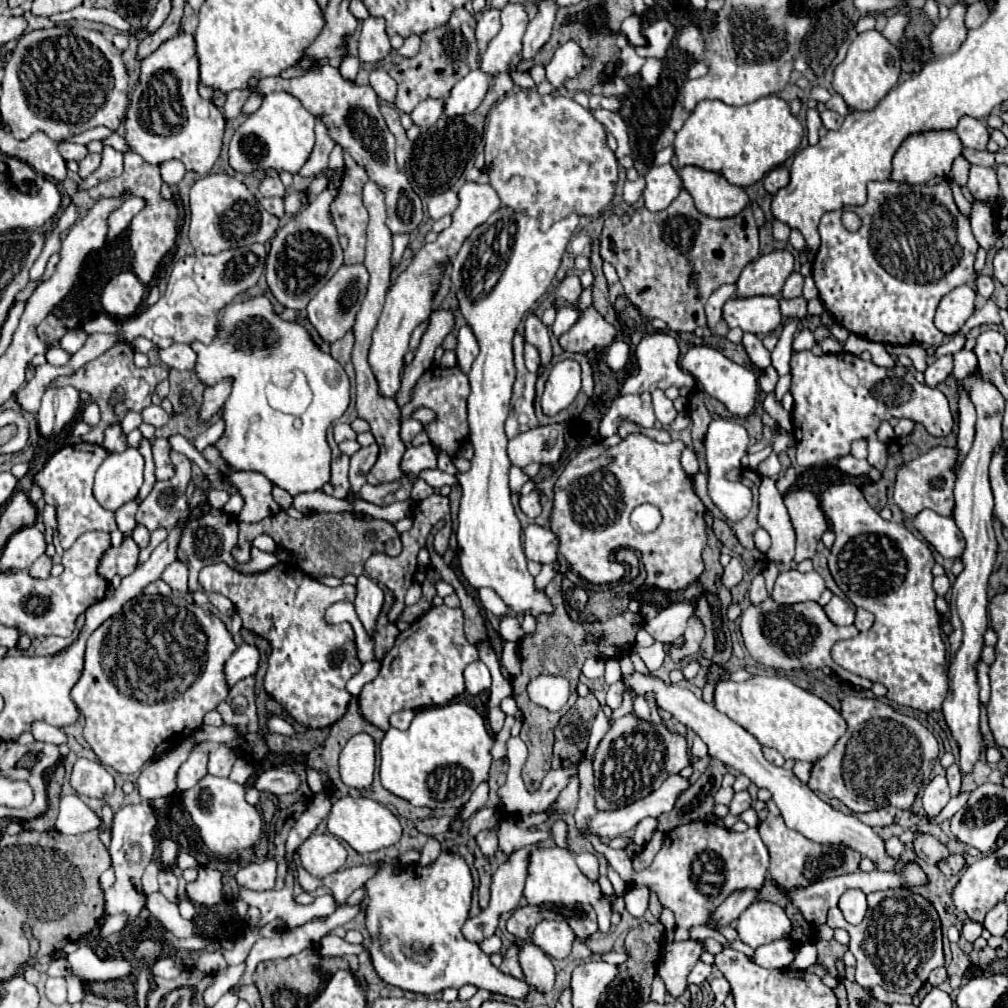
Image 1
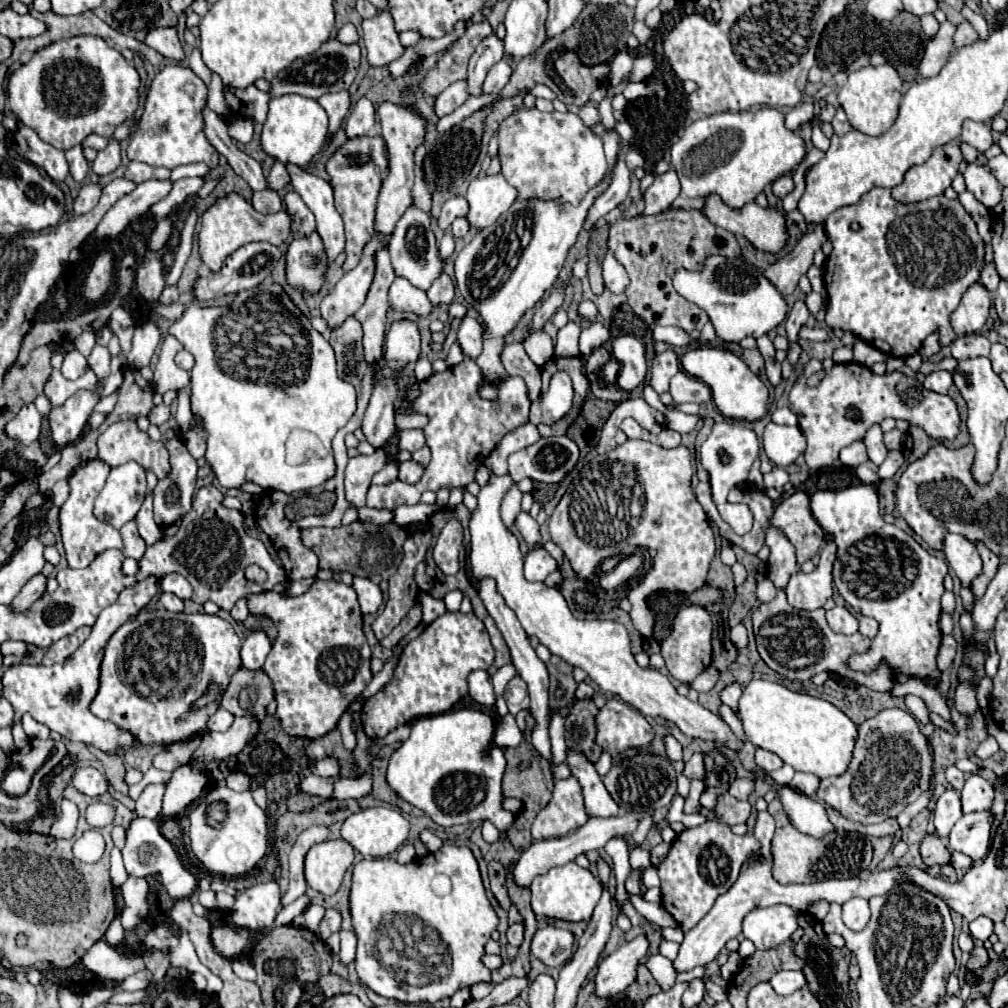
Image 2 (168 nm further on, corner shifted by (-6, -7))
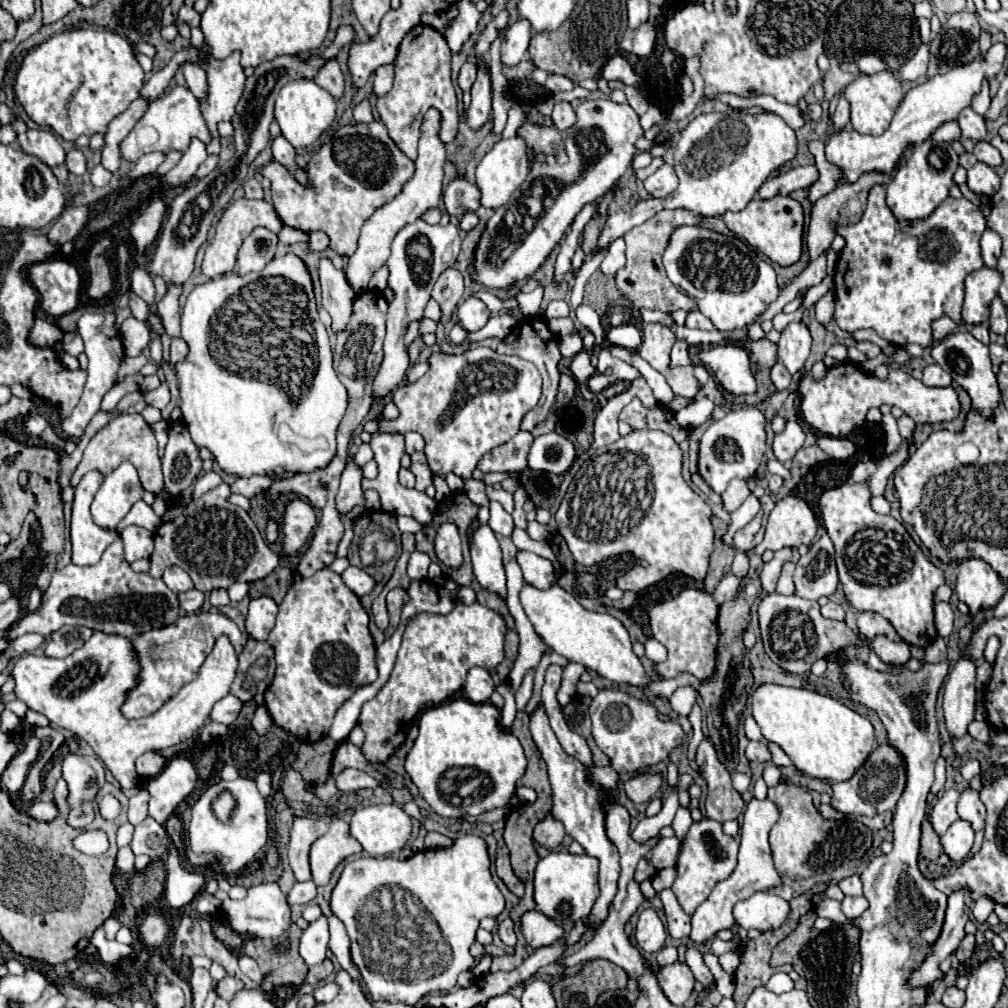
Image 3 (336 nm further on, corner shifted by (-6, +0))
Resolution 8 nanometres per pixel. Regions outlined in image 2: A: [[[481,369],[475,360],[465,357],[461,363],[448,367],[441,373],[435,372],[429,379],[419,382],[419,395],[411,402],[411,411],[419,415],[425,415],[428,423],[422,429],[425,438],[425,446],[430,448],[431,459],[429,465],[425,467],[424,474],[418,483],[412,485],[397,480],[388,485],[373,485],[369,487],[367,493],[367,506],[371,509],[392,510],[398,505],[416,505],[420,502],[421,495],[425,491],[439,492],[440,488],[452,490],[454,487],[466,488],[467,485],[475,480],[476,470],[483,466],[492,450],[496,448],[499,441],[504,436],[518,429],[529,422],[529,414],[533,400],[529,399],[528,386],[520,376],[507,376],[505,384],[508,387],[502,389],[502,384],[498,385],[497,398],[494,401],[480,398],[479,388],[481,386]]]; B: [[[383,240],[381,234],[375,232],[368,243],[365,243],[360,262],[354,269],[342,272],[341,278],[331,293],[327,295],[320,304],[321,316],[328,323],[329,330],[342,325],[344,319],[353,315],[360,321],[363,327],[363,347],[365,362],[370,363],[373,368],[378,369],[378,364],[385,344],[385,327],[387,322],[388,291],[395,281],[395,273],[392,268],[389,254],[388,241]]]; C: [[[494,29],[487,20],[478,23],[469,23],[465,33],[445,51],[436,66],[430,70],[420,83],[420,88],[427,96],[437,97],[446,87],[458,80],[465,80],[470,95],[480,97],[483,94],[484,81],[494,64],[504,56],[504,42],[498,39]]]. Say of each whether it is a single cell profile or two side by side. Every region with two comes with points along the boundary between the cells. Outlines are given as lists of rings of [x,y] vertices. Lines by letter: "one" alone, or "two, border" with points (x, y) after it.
A: one
B: two, border (387, 246), (383, 245), (375, 253), (373, 279), (363, 303), (354, 315)
C: two, border (493, 33), (486, 36), (475, 47), (469, 57), (465, 80)

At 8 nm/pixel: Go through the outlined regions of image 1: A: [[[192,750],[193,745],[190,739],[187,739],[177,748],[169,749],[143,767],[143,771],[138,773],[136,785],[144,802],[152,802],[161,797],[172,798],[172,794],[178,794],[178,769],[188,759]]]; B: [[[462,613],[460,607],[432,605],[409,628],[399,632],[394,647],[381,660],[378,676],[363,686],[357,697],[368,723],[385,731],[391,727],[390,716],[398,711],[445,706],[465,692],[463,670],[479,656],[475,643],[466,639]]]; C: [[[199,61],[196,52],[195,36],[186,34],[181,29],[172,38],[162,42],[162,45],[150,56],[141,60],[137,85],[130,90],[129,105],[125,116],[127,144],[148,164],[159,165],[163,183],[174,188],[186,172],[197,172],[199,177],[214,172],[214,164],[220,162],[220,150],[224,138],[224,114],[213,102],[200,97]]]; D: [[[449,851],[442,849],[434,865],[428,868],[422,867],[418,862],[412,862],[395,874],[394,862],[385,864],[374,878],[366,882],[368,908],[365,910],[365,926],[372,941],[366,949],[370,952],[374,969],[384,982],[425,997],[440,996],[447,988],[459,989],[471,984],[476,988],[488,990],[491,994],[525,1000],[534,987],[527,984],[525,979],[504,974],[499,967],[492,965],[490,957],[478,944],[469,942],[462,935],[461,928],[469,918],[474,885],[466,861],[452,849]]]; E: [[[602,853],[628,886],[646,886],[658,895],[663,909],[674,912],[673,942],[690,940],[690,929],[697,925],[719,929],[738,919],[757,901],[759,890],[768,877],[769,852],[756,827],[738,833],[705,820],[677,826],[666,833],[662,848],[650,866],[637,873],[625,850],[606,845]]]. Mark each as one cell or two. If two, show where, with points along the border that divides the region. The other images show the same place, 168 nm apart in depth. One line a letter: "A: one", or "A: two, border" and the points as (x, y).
A: one
B: one
C: two, border (159, 165), (167, 159), (177, 159), (186, 171)
D: one
E: two, border (758, 892), (753, 889), (732, 892), (713, 912), (712, 925)

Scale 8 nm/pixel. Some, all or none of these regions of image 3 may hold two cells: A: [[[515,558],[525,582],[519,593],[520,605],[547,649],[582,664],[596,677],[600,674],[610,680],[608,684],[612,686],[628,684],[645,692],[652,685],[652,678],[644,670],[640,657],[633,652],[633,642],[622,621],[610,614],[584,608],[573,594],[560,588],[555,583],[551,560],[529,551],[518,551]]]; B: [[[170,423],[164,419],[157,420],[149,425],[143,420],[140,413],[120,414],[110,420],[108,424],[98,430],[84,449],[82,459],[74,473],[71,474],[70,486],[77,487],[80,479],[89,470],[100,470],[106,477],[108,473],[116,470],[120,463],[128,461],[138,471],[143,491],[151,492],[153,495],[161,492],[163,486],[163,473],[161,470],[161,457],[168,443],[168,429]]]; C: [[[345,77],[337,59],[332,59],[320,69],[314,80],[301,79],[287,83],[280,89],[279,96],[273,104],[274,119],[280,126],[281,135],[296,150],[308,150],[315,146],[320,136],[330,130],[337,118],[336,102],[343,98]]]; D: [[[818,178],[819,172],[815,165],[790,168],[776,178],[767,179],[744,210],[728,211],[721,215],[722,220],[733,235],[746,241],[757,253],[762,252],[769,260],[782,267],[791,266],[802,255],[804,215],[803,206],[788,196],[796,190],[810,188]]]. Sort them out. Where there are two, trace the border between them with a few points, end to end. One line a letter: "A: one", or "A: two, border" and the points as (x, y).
A: two, border (554, 583), (547, 588), (536, 587), (529, 583), (525, 584)
B: two, border (151, 425), (150, 428), (156, 440), (158, 453), (161, 456)
C: two, border (312, 81), (322, 87), (335, 102)
D: two, border (757, 196), (766, 198), (779, 194), (787, 197)

